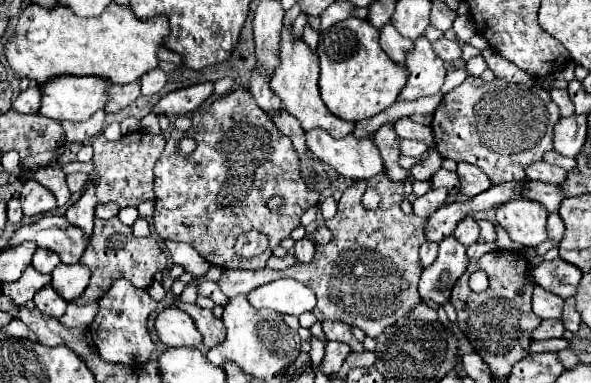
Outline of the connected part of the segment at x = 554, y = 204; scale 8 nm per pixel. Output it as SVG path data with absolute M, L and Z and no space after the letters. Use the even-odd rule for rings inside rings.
M529 181L529 189L525 191L525 199L539 201L549 213L557 213L559 203L565 199L565 193L557 185L547 185L539 181Z

